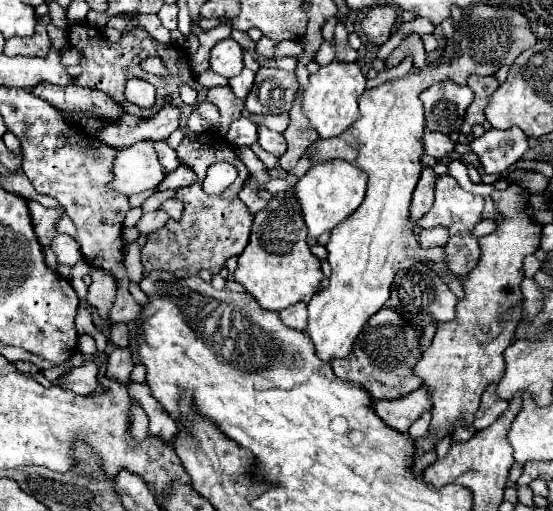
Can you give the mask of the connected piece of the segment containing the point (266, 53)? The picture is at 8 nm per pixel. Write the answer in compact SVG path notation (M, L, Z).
M262 36L260 42L256 42L256 52L258 52L260 56L264 56L264 58L272 58L272 56L274 56L274 46L276 46L274 40Z

